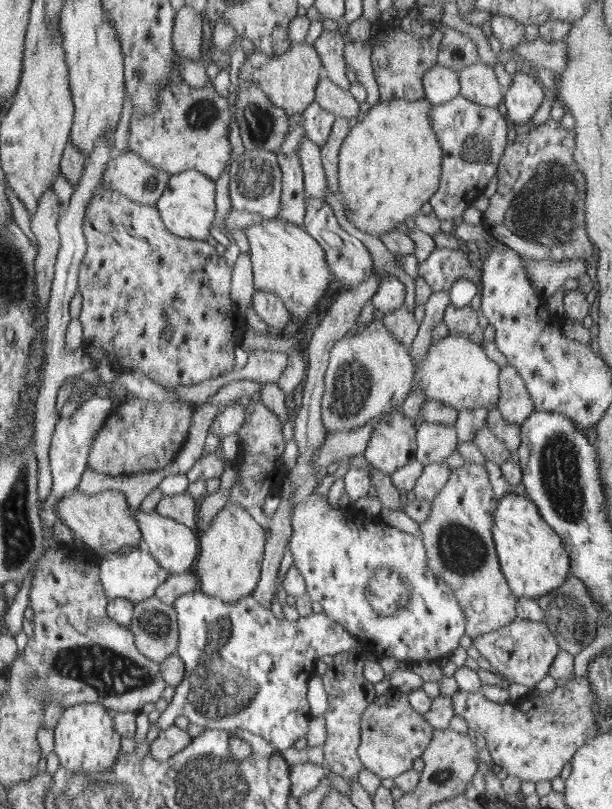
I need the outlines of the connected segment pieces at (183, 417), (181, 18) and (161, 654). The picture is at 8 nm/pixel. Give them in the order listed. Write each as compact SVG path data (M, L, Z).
M124 393L121 402L98 428L86 460L95 472L109 475L135 475L159 470L169 464L186 439L193 404L177 400L150 402Z
M183 5L175 14L171 40L175 54L179 58L200 61L201 25L204 16Z
M157 597L134 603L128 629L133 635L136 649L153 662L160 663L166 656L176 652L178 645L178 630L175 622L176 616L172 605L161 602Z

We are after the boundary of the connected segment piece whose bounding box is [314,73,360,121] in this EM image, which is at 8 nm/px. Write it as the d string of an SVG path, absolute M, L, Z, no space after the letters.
M324 73L318 78L314 101L337 118L355 121L360 117L358 102L353 99L351 93L335 86Z

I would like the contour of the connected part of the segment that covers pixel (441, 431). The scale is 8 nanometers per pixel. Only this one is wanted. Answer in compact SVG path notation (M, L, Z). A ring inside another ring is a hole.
M421 422L416 428L414 460L423 466L440 462L456 449L457 443L453 424Z

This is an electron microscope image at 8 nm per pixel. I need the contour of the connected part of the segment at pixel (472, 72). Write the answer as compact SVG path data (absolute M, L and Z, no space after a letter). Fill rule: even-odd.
M478 61L457 71L457 76L459 95L475 104L497 107L502 96L492 66Z

